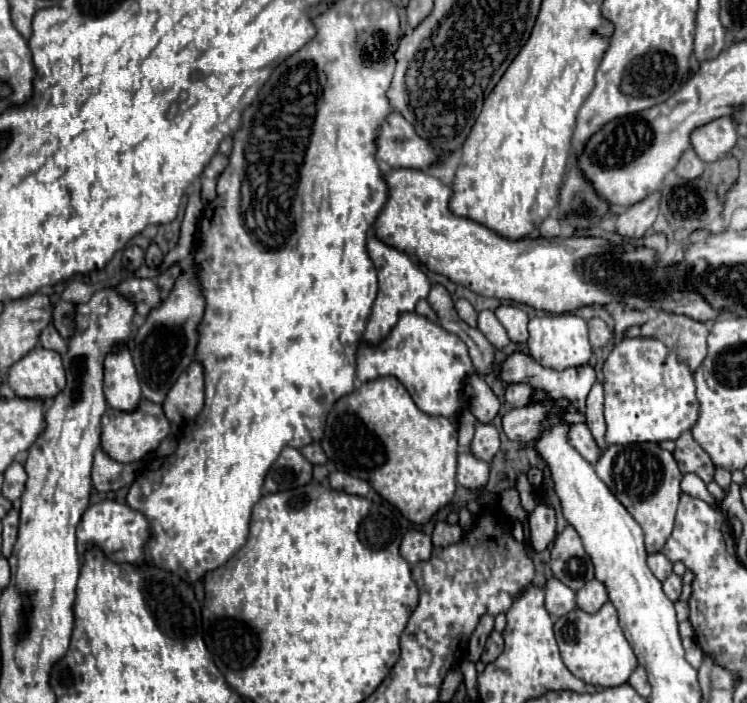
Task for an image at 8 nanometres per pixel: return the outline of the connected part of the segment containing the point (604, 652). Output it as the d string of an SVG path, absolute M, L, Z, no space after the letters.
M605 602L601 610L595 614L587 614L579 608L571 610L561 618L553 618L553 632L557 646L561 650L561 658L569 672L579 680L593 686L619 686L625 684L631 672L637 666L637 658L619 626L617 612L611 602Z

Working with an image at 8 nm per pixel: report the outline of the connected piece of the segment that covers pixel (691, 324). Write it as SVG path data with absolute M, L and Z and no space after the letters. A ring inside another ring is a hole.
M659 312L657 318L647 320L641 326L641 338L657 338L669 346L681 358L689 370L697 370L707 354L709 326L695 322L687 316Z

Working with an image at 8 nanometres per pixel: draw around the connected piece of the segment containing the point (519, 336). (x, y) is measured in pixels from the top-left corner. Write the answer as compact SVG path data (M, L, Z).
M501 304L495 310L495 316L505 326L511 342L515 342L515 344L525 344L527 342L527 338L529 338L529 332L527 332L529 316L527 316L525 310L521 310L517 306L511 306L511 304Z

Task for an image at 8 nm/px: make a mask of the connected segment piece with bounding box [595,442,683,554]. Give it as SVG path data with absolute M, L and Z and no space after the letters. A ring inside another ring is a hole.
M625 444L611 446L603 452L601 460L595 464L599 478L613 490L619 502L629 510L629 514L639 522L645 534L645 548L649 554L659 552L673 530L675 510L679 502L679 482L683 474L671 452L661 450L657 444Z

